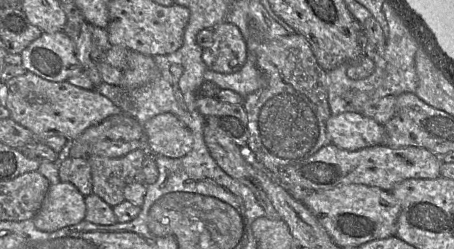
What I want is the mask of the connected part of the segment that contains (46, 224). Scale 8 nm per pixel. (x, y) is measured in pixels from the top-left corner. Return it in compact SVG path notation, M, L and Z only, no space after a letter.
M60 181L50 184L41 207L32 220L37 229L44 232L54 232L83 221L85 215L85 196L73 184Z

